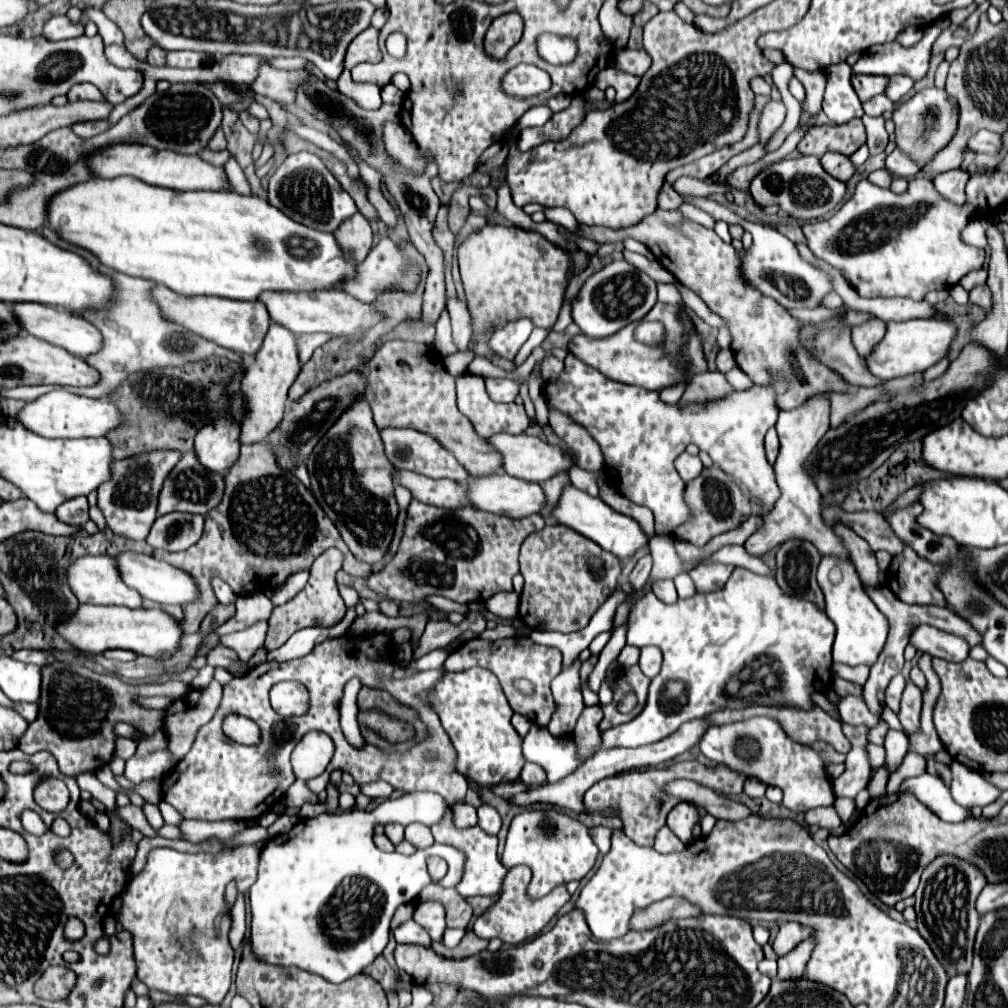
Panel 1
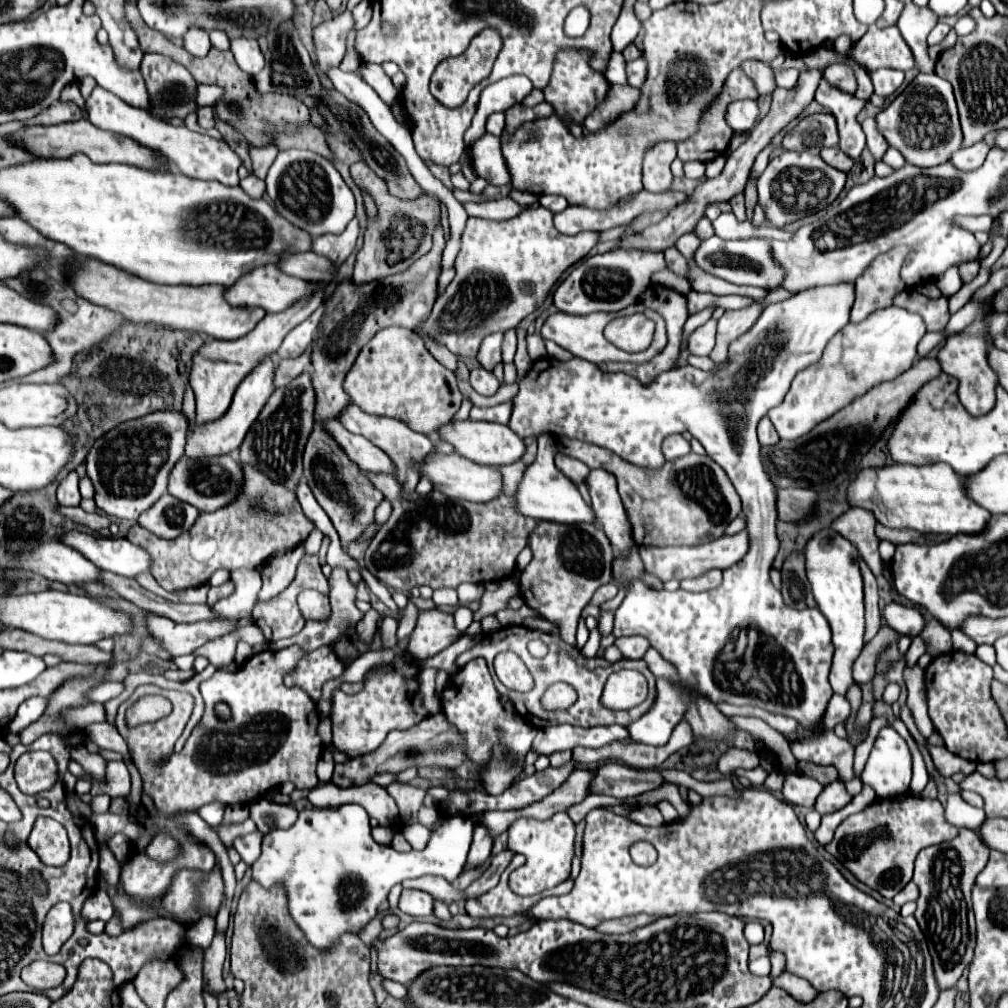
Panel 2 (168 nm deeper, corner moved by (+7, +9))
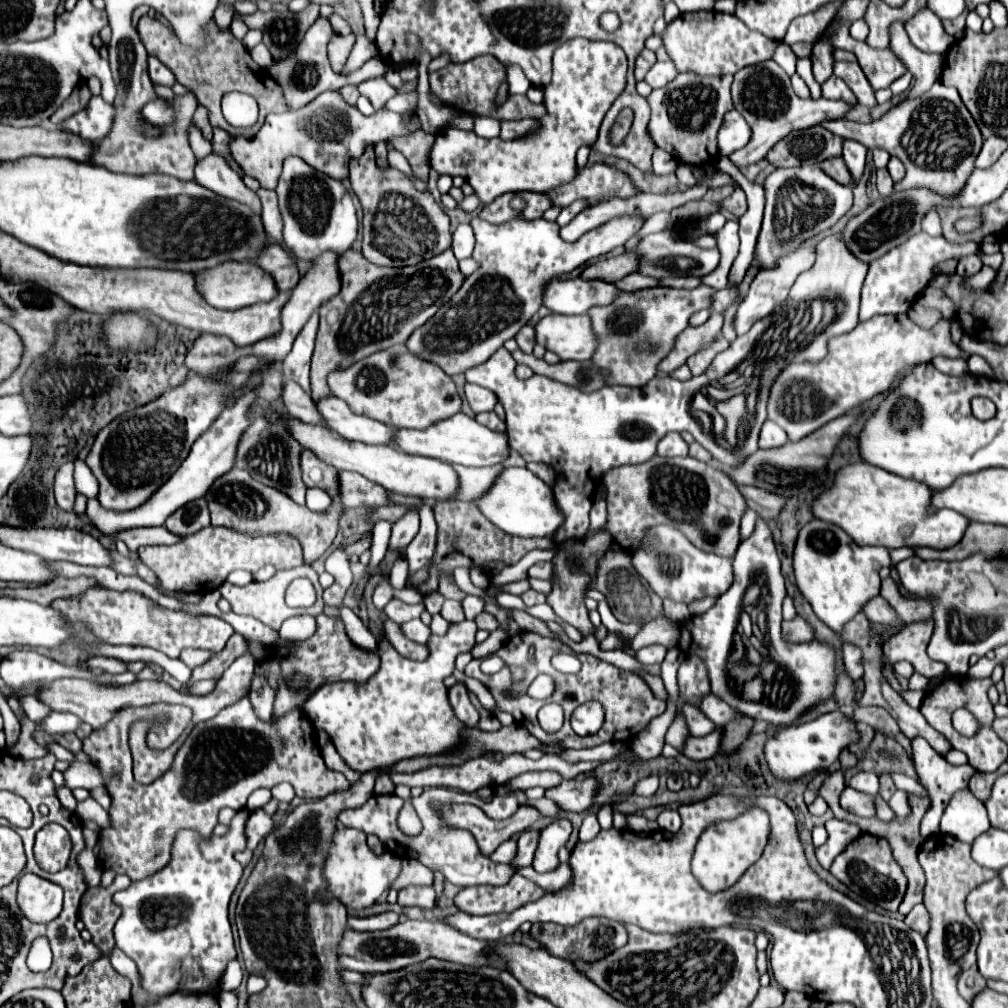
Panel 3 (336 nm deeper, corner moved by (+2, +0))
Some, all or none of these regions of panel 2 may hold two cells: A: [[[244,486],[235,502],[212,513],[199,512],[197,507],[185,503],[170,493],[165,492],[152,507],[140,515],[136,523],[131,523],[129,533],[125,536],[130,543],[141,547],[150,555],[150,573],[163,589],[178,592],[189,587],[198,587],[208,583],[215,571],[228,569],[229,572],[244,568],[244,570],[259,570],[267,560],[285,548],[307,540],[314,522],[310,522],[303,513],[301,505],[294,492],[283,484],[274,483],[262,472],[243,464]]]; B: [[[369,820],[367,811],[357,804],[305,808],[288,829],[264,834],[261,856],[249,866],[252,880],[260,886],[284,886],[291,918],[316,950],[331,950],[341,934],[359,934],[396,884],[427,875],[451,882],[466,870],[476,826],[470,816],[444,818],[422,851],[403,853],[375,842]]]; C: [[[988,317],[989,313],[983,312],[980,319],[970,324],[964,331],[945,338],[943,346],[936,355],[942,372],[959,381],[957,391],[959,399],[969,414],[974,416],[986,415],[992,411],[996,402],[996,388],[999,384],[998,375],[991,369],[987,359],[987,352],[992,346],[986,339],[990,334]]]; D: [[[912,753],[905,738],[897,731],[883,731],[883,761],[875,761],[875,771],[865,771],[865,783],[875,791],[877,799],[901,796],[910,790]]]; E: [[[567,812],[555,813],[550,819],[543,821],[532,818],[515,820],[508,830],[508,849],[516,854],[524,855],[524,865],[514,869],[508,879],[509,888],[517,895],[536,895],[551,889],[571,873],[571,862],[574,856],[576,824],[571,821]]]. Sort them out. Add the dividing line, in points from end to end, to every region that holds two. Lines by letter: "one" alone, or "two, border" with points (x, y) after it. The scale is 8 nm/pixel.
A: two, border (200, 512), (188, 529), (173, 538), (163, 538), (135, 523)
B: one
C: one
D: one
E: one

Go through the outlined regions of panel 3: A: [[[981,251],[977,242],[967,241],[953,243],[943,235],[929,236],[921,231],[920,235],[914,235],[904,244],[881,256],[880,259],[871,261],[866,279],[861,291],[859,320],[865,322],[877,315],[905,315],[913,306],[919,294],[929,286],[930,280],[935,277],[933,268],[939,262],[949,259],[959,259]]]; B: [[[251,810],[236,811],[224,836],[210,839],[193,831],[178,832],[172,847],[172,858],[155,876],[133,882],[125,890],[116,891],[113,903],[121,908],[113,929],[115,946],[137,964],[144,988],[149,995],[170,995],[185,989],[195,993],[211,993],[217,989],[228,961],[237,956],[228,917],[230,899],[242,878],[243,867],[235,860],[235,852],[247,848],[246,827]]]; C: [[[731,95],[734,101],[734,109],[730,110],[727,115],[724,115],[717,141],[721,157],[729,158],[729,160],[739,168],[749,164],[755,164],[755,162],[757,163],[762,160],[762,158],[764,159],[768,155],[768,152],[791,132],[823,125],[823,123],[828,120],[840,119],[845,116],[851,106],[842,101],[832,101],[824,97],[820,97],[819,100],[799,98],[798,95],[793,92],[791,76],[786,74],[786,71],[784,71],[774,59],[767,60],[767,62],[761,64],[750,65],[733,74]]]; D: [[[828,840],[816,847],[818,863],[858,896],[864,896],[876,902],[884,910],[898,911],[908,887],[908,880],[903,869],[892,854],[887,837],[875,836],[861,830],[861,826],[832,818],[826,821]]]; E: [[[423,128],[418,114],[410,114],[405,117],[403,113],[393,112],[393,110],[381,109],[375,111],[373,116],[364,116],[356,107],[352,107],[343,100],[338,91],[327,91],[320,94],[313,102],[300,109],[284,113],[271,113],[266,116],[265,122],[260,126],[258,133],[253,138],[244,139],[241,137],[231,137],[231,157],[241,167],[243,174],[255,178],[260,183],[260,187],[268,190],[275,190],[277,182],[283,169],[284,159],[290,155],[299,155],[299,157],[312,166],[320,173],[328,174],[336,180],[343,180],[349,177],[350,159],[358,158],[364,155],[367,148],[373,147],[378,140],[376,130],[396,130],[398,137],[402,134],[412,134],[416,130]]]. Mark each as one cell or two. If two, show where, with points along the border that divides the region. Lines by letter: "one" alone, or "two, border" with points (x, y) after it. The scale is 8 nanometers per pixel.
A: one
B: one
C: two, border (734, 109), (747, 122), (751, 135), (747, 142), (740, 149), (736, 149), (729, 157)
D: two, border (863, 831), (831, 862), (829, 869)
E: one

